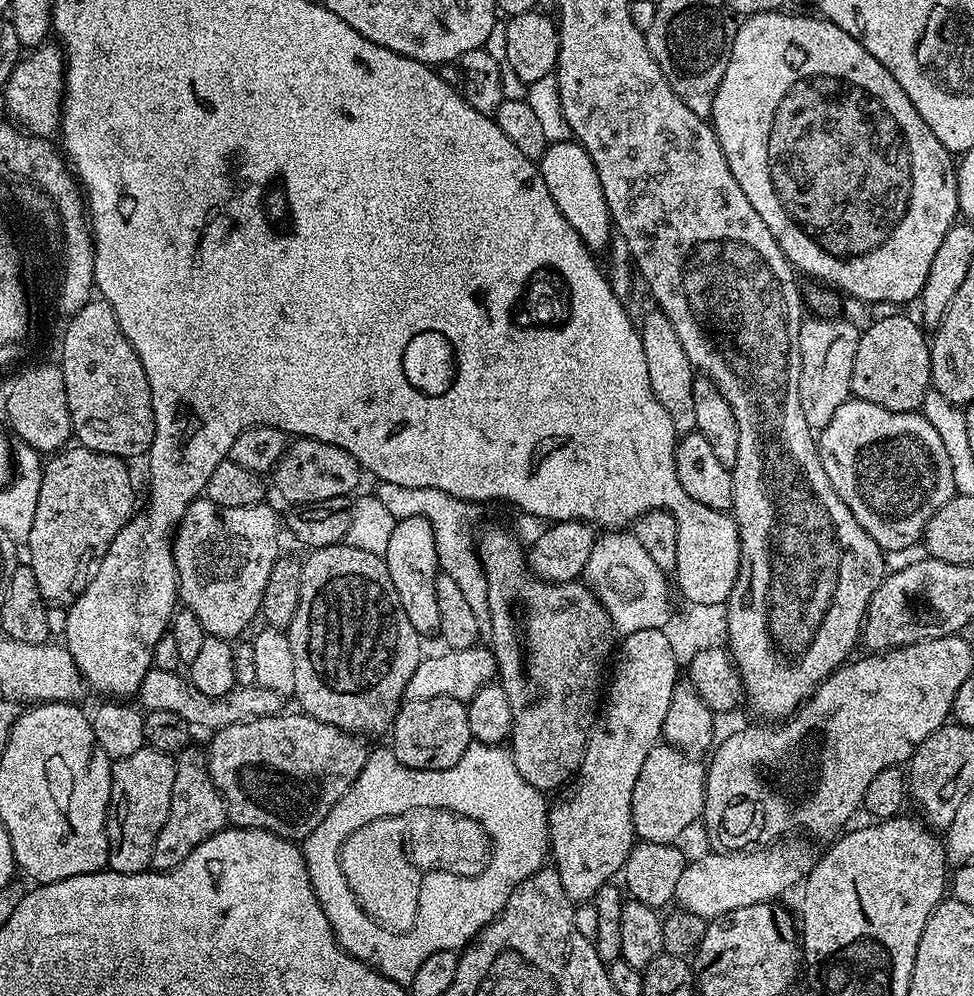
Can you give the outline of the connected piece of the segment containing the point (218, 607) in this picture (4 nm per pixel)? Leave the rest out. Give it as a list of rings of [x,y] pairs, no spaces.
[[[201,498],[189,504],[184,520],[174,537],[174,551],[176,554],[176,579],[178,581],[178,596],[182,601],[183,607],[187,611],[193,612],[204,627],[208,636],[216,636],[219,640],[235,641],[235,636],[240,636],[252,624],[252,619],[261,615],[260,607],[262,606],[262,598],[266,594],[266,586],[270,582],[270,574],[274,570],[277,560],[282,555],[280,549],[280,528],[282,532],[282,524],[276,521],[276,512],[271,508],[268,502],[252,506],[222,506],[216,505],[207,498]]]

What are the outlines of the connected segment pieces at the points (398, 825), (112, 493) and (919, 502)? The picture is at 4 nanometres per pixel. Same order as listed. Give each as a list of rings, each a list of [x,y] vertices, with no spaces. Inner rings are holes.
[[[384,816],[382,819],[375,819],[374,822],[368,822],[366,826],[350,834],[350,838],[343,843],[340,851],[343,876],[352,893],[358,898],[359,904],[363,906],[368,916],[384,927],[391,927],[393,932],[411,931],[419,919],[424,876],[421,869],[417,868],[408,856],[407,837],[408,823],[405,817]]]
[[[68,446],[49,460],[52,461],[43,465],[38,510],[34,510],[34,526],[30,526],[26,541],[26,564],[34,570],[34,576],[38,578],[38,590],[45,602],[52,606],[70,606],[84,593],[94,565],[104,557],[110,542],[114,542],[114,538],[137,511],[136,492],[132,489],[132,472],[124,465],[127,463],[121,457],[102,454],[89,448]]]
[[[849,398],[838,406],[834,418],[819,429],[818,447],[822,470],[826,470],[826,478],[830,478],[830,486],[838,490],[838,498],[846,502],[850,514],[858,518],[862,530],[878,542],[885,553],[900,552],[903,548],[912,548],[921,543],[924,527],[930,518],[946,502],[957,495],[954,486],[954,472],[950,466],[950,458],[946,455],[946,446],[942,446],[942,438],[934,426],[924,417],[923,411],[895,412],[882,406],[874,406],[874,402]]]

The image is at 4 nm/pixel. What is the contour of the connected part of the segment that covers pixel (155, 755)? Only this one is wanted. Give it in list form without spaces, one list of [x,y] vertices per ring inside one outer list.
[[[142,747],[130,758],[112,766],[112,793],[108,803],[108,863],[114,872],[143,872],[152,863],[158,830],[166,826],[170,814],[170,794],[174,794],[175,759],[169,753]]]

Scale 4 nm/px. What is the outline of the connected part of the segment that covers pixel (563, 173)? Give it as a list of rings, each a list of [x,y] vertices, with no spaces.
[[[575,139],[558,140],[549,143],[538,161],[538,167],[542,182],[546,182],[546,190],[550,190],[550,198],[554,198],[554,206],[558,206],[558,210],[562,210],[562,218],[574,226],[578,238],[582,238],[585,246],[593,250],[606,247],[608,235],[613,235],[614,225],[602,194],[602,182],[598,182],[598,170],[594,170],[590,154],[586,154]]]

